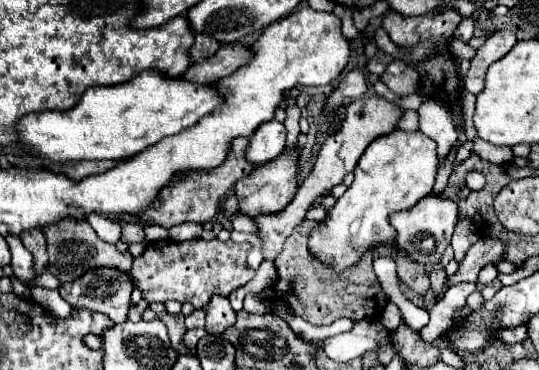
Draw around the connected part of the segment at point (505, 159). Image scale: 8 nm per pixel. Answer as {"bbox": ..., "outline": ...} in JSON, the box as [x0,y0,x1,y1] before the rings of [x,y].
{"bbox":[474,137,514,165],"outline":[[[480,137],[474,139],[474,153],[476,153],[480,159],[486,159],[486,161],[496,163],[496,165],[500,165],[500,163],[510,163],[510,161],[514,159],[512,149],[490,145],[490,143],[486,143],[486,141],[480,139]]]}

